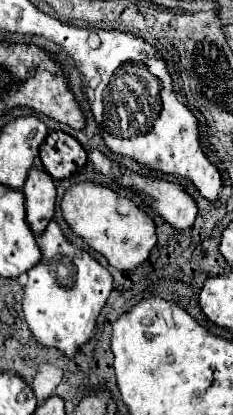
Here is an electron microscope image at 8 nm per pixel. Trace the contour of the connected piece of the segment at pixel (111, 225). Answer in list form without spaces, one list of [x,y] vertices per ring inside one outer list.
[[[84,181],[70,185],[62,197],[60,207],[72,231],[82,237],[94,251],[102,253],[108,263],[120,271],[138,267],[148,259],[152,247],[156,245],[154,221],[132,199],[100,183]]]

